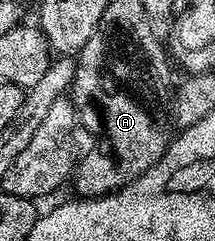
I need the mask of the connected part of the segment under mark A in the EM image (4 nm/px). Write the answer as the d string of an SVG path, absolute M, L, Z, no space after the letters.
M113 38L111 58L105 58L101 72L105 72L103 78L109 78L109 82L115 84L113 90L123 96L111 98L109 104L89 100L87 104L83 104L77 109L77 120L82 131L84 128L89 135L95 136L91 140L92 152L87 152L84 156L82 153L73 169L73 185L75 184L76 190L79 191L76 193L83 198L106 196L109 192L115 192L118 188L132 184L137 178L144 176L167 153L167 147L173 141L173 133L171 134L173 101L169 98L163 98L161 92L157 90L151 62L147 60L147 52L139 48L139 42L125 40L125 46L123 46L121 38Z

